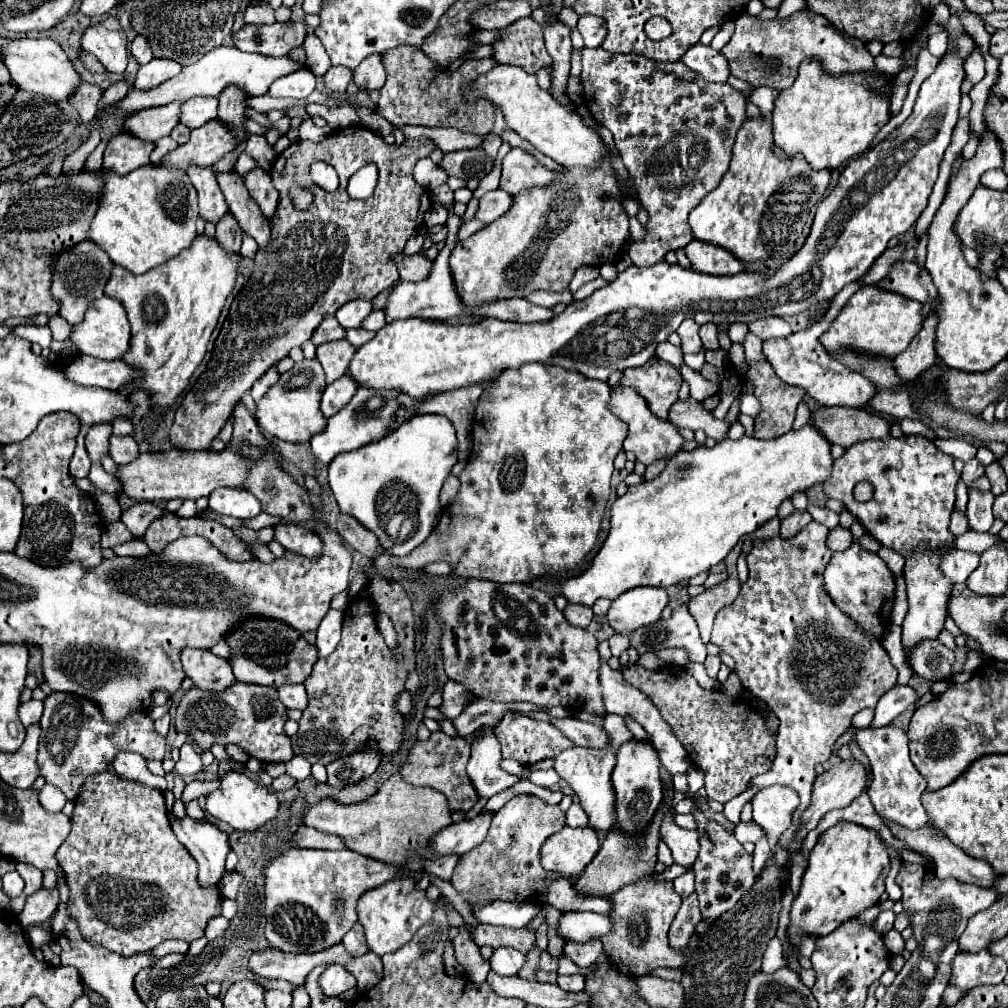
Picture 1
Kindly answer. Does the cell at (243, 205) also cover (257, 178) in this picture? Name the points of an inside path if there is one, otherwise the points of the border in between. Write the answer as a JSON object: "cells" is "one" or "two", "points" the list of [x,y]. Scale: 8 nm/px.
{"cells":"two","points":[[243,177],[246,189],[249,191],[249,196],[253,199],[253,202],[255,202],[255,204],[259,206],[261,212],[268,219]]}

